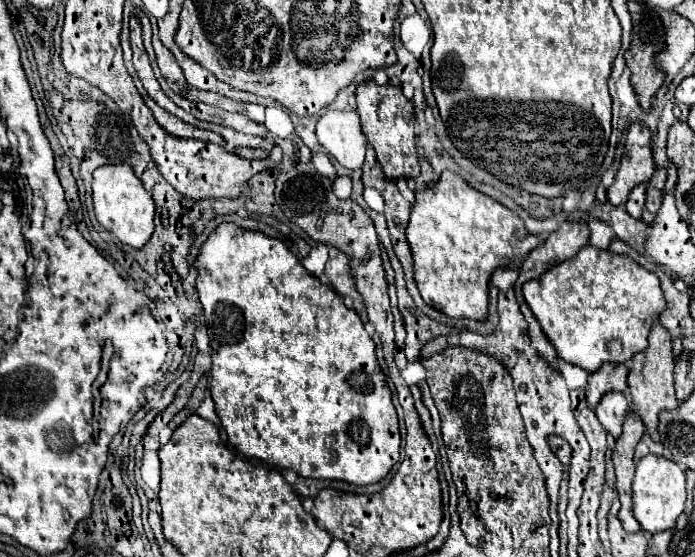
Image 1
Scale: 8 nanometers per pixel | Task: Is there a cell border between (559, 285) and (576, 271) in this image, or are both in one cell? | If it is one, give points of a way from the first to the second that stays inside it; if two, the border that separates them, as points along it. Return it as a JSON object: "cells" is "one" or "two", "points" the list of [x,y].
{"cells":"one","points":[[561,281]]}

